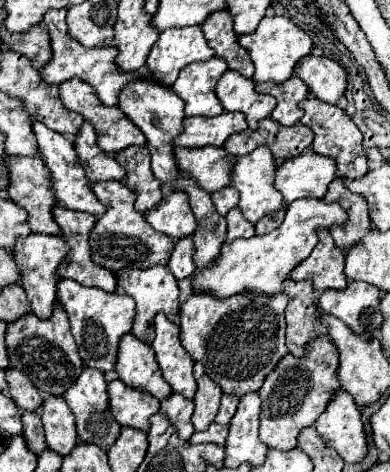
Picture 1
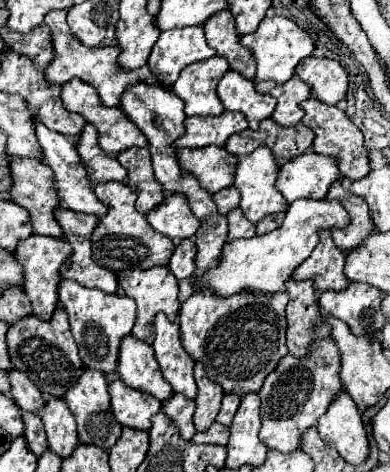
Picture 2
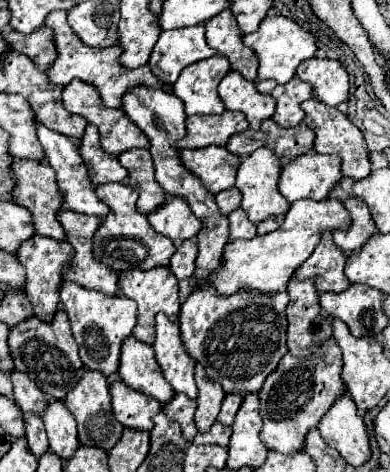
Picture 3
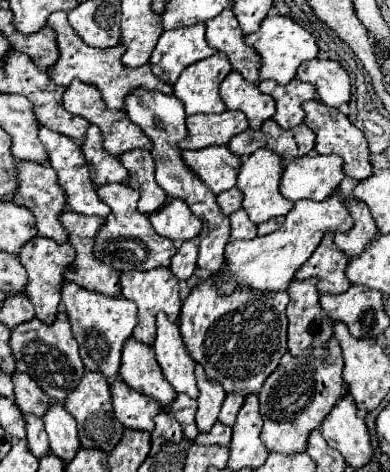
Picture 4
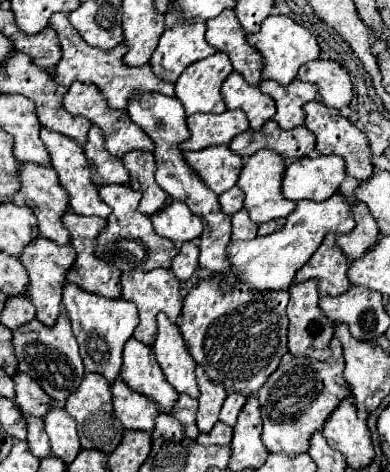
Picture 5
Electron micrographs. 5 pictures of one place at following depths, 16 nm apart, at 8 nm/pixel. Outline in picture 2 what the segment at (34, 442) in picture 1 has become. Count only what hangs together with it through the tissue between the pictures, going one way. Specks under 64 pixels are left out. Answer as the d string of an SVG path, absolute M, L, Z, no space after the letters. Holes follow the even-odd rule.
M26 412L24 414L24 428L26 428L24 438L28 442L28 448L36 456L42 456L48 450L48 442L46 442L46 432L44 432L44 424L42 424L40 416L32 414L32 412Z

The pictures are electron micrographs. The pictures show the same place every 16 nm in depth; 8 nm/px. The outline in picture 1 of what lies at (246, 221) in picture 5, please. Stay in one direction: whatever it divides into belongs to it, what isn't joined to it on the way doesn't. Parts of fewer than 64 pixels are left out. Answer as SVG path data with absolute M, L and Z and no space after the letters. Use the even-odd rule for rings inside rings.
M238 208L230 210L226 214L226 220L228 220L228 238L226 238L226 242L232 242L236 238L252 238L254 236L254 224L248 222Z

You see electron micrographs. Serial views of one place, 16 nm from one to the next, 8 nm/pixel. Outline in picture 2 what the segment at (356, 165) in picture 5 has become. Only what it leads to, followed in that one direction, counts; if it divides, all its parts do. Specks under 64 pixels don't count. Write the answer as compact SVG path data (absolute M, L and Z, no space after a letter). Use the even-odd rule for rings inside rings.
M316 98L304 100L304 104L300 104L300 108L306 112L302 122L314 130L316 138L314 138L314 152L318 154L330 154L330 156L338 156L340 160L340 174L344 178L352 178L352 180L360 180L370 172L368 166L368 150L364 146L364 136L362 132L352 124L352 120L338 110L336 106L328 106Z

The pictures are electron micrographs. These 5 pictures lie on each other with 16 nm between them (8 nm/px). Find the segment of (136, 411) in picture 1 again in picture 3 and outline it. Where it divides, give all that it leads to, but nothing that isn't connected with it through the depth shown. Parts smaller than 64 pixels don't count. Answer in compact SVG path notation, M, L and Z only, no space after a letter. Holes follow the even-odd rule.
M120 380L110 386L110 394L114 416L124 428L152 430L152 416L162 410L160 402L156 402L152 396L128 388Z

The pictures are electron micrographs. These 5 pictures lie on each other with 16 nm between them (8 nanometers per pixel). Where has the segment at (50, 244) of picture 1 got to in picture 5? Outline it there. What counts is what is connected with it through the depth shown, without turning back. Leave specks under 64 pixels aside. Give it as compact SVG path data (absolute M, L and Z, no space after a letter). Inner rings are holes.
M40 238L40 240L34 240L30 242L22 256L20 256L22 264L26 266L28 274L30 274L30 286L28 286L28 298L32 300L32 304L36 306L36 318L44 324L44 326L50 326L56 324L56 320L60 318L62 314L62 288L66 286L66 272L72 268L74 260L76 260L76 254L74 254L74 248L68 244L68 246L58 246L54 244L52 240L46 240L46 238Z

